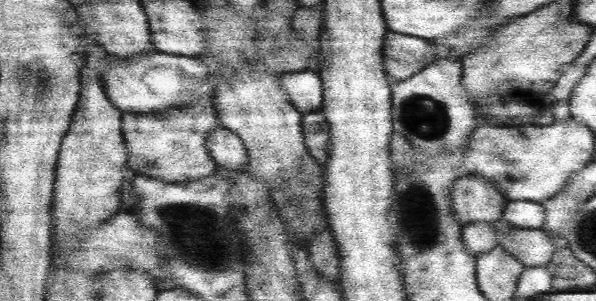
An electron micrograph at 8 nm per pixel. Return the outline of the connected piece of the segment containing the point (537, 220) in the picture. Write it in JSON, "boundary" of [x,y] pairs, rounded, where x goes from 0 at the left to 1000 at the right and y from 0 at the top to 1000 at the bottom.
{"boundary":[[[854,668],[842,734],[861,754],[904,761],[914,741],[913,681],[898,668]]]}

